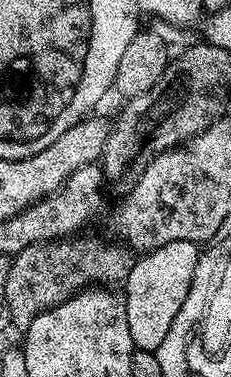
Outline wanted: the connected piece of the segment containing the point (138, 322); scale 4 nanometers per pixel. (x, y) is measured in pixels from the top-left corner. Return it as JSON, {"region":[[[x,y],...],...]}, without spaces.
{"region":[[[177,241],[164,243],[164,247],[156,247],[152,252],[141,254],[135,260],[124,283],[128,311],[128,341],[135,350],[156,351],[160,343],[164,343],[169,329],[172,328],[172,319],[176,319],[180,307],[184,307],[184,299],[188,299],[199,256],[200,249],[195,242]]]}

